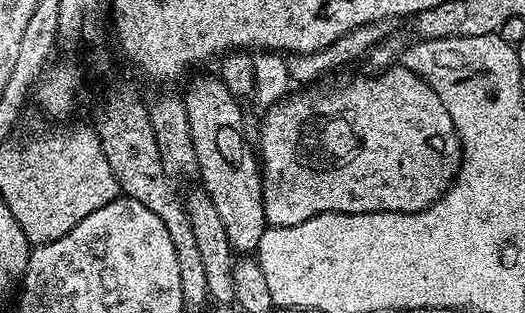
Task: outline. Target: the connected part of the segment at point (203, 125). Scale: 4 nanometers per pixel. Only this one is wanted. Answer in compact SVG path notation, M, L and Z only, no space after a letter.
M219 76L196 77L188 85L188 90L182 93L182 100L186 109L186 119L190 123L190 139L194 145L196 156L195 168L200 169L200 181L210 203L214 203L214 211L218 211L218 219L226 231L226 239L233 250L240 255L255 254L256 247L266 228L263 217L263 202L260 196L262 183L261 174L257 166L248 162L248 153L244 150L244 117L240 114L241 102L226 87L226 83Z

